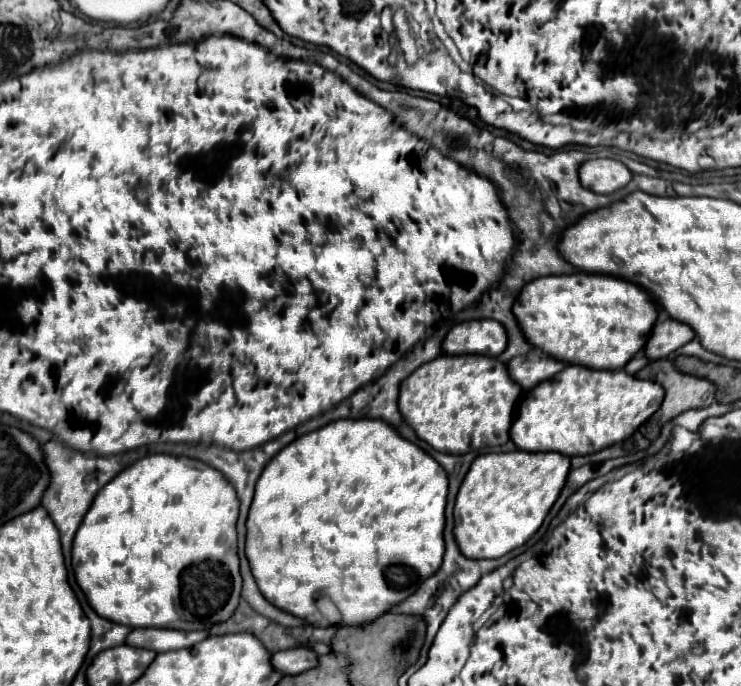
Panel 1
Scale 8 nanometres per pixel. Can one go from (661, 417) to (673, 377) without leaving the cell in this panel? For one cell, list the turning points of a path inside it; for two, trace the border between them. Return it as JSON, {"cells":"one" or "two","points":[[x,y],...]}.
{"cells":"one","points":[[663,416]]}

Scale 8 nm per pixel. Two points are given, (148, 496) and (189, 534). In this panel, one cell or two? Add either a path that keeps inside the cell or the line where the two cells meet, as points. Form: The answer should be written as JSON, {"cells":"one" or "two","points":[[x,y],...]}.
{"cells":"one","points":[[157,497],[161,512],[184,530]]}

